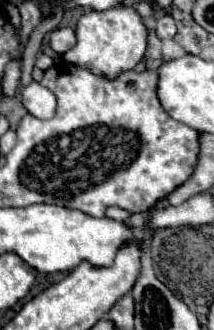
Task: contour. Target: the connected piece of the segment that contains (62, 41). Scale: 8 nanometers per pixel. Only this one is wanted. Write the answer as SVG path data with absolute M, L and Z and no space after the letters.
M57 28L51 32L51 40L49 40L51 48L57 54L67 52L71 46L75 46L75 32L71 28Z

